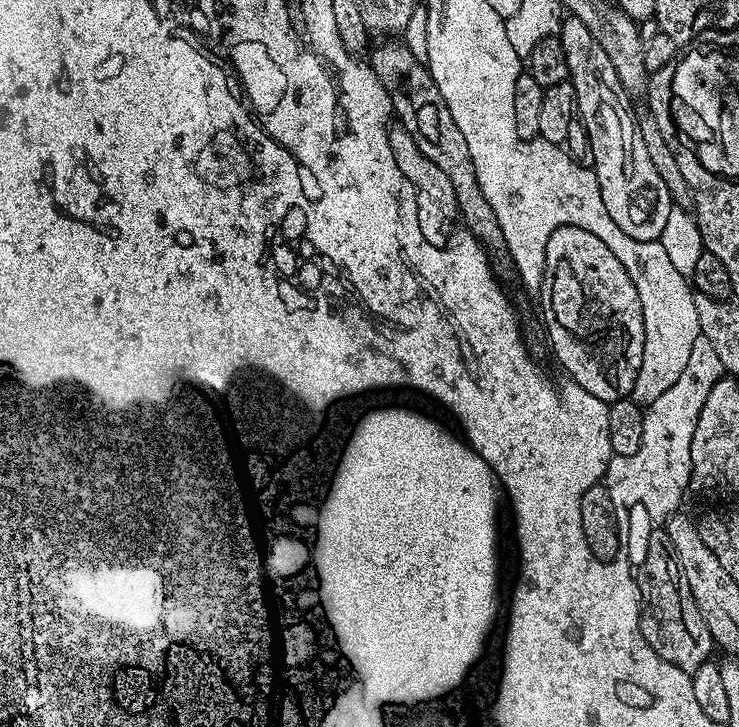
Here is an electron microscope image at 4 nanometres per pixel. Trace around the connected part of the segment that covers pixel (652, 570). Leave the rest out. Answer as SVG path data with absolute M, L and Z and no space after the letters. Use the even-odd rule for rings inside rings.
M652 530L648 536L648 549L638 568L638 591L642 597L640 632L646 642L666 662L689 674L698 666L709 663L714 641L682 574L680 564L663 530Z

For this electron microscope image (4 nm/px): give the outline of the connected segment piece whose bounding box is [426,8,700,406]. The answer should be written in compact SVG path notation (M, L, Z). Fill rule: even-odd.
M432 8L432 21L427 23L426 54L428 73L434 78L438 90L442 90L442 98L446 98L446 106L456 119L458 130L462 130L468 139L478 186L482 194L486 194L486 202L490 202L498 218L504 235L504 248L513 266L520 271L521 282L528 288L539 289L543 285L546 242L550 242L550 234L562 226L578 226L594 232L606 246L610 246L610 254L618 258L626 274L630 274L630 282L634 282L634 290L638 290L638 298L642 302L644 319L642 366L638 370L631 399L641 406L652 404L658 394L670 390L670 386L678 382L678 374L682 374L682 366L686 366L690 350L694 350L694 342L700 337L691 283L674 270L659 240L630 238L610 218L602 201L598 178L591 167L573 160L561 148L545 140L518 138L518 130L514 126L514 82L522 74L522 57L514 54L514 46L510 46L510 38L506 38L504 20L497 12L488 12L488 8Z

